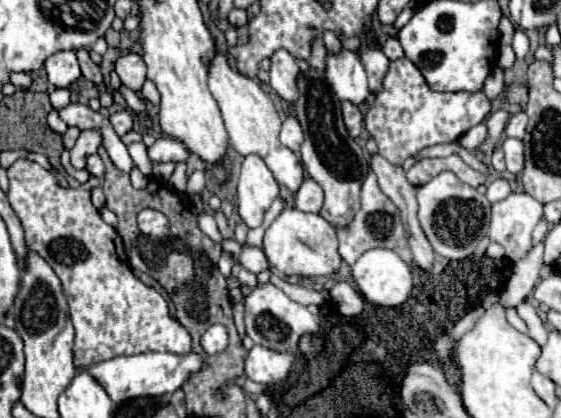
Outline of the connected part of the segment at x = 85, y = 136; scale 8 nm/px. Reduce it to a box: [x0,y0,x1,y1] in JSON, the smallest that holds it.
[70,128,102,170]

